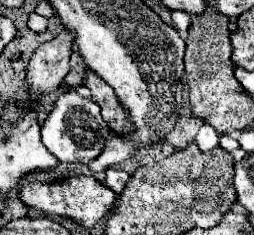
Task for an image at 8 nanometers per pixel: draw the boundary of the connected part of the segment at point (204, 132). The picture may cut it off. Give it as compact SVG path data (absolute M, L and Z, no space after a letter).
M202 125L198 135L196 135L196 145L198 145L198 149L202 153L208 153L208 151L220 147L220 137L218 137L218 133L210 125Z

